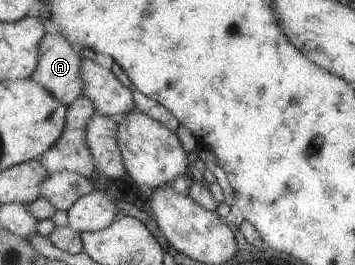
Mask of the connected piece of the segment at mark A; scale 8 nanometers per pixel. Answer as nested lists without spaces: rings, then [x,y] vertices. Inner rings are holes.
[[[45,33],[39,47],[39,65],[30,80],[69,105],[81,95],[81,53],[65,39],[64,34]]]

